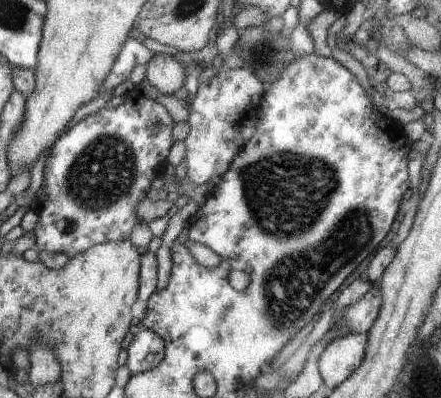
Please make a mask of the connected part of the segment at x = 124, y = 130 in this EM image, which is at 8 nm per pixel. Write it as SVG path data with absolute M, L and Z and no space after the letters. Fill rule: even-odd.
M130 93L127 102L118 105L117 107L104 107L96 113L87 115L85 119L78 121L76 125L69 128L69 131L65 132L62 136L57 138L57 141L50 147L49 155L45 159L44 173L43 173L43 200L41 204L37 206L36 212L38 213L38 222L32 231L36 237L37 249L43 251L50 251L51 253L66 253L70 258L79 255L84 251L87 251L91 246L97 244L104 244L105 242L119 243L123 240L129 240L132 234L133 228L138 221L138 215L136 207L138 203L146 197L151 189L151 181L156 177L162 175L162 171L167 164L167 156L169 155L170 147L174 143L174 125L173 117L169 114L169 111L156 100L151 98L145 98L145 96L139 93ZM155 124L158 129L153 132L152 125Z

